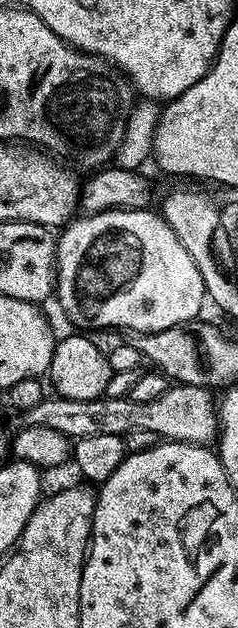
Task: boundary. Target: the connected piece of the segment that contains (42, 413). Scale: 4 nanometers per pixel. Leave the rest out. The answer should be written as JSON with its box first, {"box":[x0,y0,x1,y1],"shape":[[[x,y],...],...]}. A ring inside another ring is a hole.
{"box":[24,385,220,446],"shape":[[[171,385],[164,396],[152,402],[137,402],[125,398],[93,398],[92,400],[68,400],[57,396],[43,397],[36,408],[25,411],[24,422],[28,426],[54,428],[71,440],[84,436],[125,436],[133,430],[156,432],[159,439],[172,442],[195,442],[205,446],[217,439],[220,431],[215,411],[212,409],[211,391],[205,386]]]}

